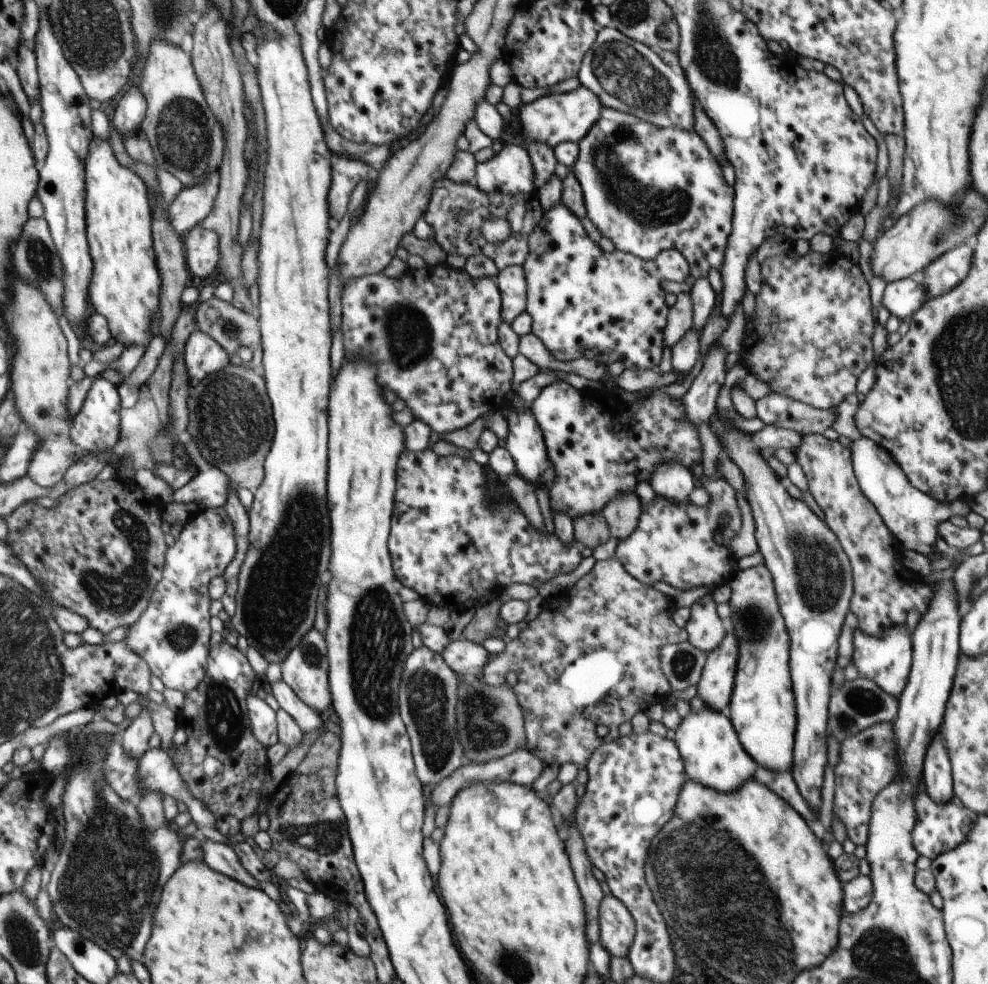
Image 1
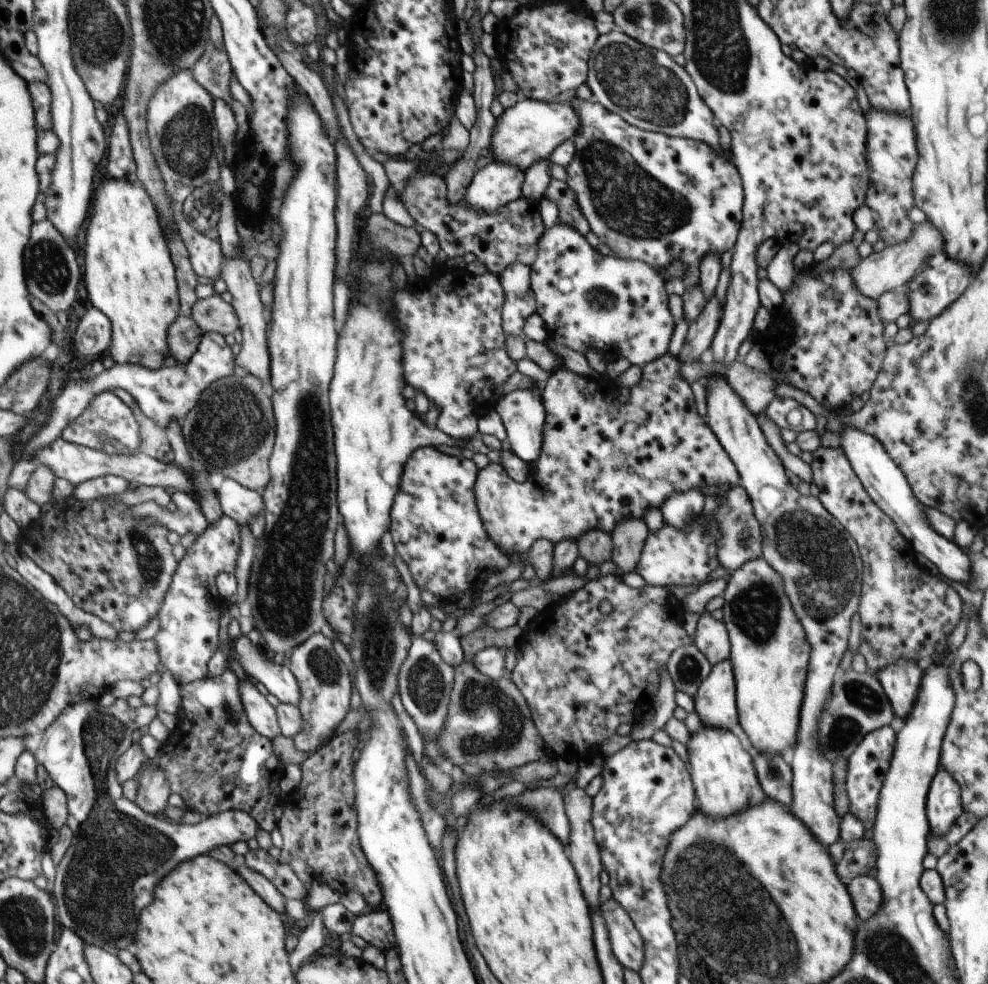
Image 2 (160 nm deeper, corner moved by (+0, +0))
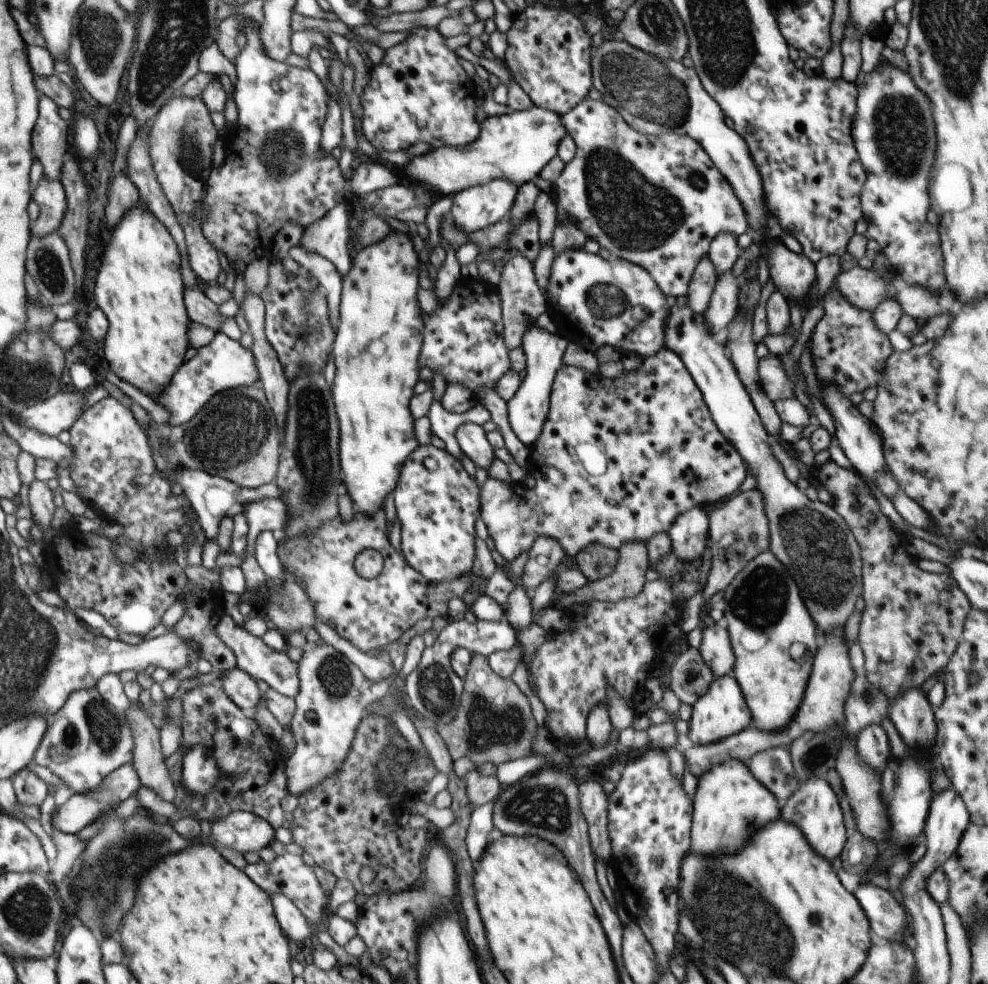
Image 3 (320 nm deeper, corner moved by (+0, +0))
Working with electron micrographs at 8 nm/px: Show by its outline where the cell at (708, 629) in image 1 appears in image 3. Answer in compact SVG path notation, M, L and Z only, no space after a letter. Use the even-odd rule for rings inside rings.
M723 623L703 630L700 654L716 678L730 675L735 665L735 654L729 632Z

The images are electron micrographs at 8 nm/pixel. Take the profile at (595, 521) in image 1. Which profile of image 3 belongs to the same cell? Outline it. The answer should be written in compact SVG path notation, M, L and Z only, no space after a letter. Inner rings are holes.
M590 543L575 555L575 559L589 581L598 581L613 573L619 561L619 550L600 543Z

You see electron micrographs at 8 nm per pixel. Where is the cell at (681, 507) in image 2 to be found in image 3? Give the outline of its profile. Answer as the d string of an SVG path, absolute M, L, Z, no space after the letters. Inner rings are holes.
M696 507L681 514L668 534L673 553L683 563L694 563L702 559L709 544L708 508Z

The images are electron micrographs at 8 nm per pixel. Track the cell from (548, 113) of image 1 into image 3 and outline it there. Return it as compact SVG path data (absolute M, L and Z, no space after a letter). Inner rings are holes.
M542 107L525 111L508 112L506 115L486 117L480 123L478 138L463 147L438 147L423 155L410 158L402 175L419 184L430 184L445 196L475 186L504 179L519 187L539 176L540 171L557 155L560 140L567 132L560 115Z

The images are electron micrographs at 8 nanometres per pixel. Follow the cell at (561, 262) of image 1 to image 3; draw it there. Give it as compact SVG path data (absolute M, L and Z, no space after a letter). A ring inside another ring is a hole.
M584 249L567 250L555 255L551 277L544 289L547 298L547 312L554 322L555 332L562 334L568 341L575 341L585 349L595 353L601 346L610 344L610 332L622 332L624 340L616 340L618 346L632 348L634 355L654 356L665 346L665 324L669 315L671 300L659 289L650 273L641 266L628 260L610 258L605 260L599 255L586 253Z

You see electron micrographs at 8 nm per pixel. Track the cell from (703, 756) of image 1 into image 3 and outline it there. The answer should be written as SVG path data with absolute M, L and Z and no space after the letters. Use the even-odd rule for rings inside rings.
M738 759L715 764L697 782L691 820L691 845L694 855L736 854L751 839L751 834L780 818L777 798Z

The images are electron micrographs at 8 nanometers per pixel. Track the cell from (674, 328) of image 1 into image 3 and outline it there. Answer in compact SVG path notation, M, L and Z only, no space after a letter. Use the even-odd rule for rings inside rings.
M706 254L706 256L701 258L696 270L693 272L686 294L688 297L687 305L693 311L698 314L704 314L704 311L707 310L717 278L717 270L714 263Z

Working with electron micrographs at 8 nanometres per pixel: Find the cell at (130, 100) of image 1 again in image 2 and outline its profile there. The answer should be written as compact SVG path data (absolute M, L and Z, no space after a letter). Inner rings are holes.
M120 113L114 121L116 124L112 128L112 134L107 138L108 176L142 186L142 182L137 177L137 164L133 157L125 116Z

